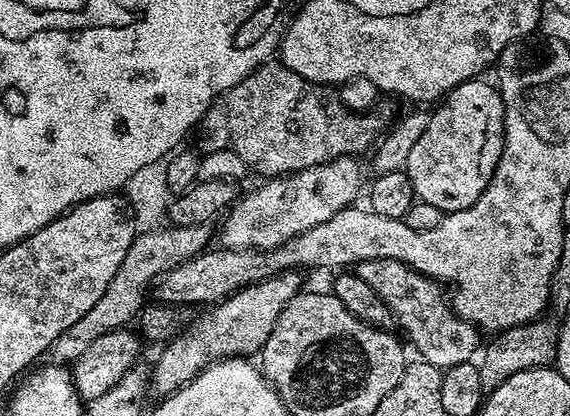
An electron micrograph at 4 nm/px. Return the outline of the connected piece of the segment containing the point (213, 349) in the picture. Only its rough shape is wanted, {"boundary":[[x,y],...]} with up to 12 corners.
{"boundary":[[295,271],[239,289],[164,344],[150,388],[174,393],[216,361],[258,354]]}

